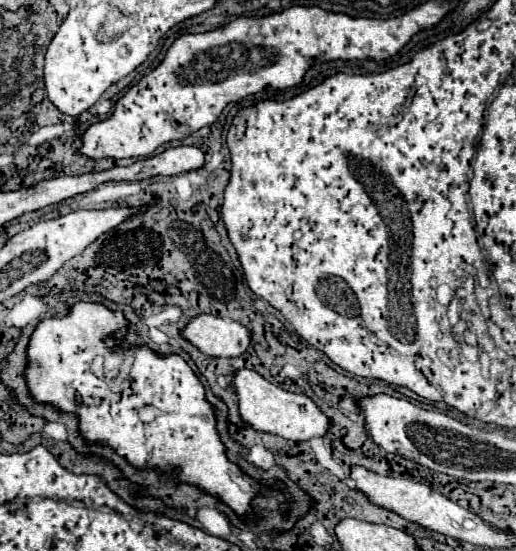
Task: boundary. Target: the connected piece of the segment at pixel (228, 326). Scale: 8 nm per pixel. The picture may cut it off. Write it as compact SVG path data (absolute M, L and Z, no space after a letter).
M195 315L181 331L181 337L211 357L239 357L249 347L249 331L231 319Z

